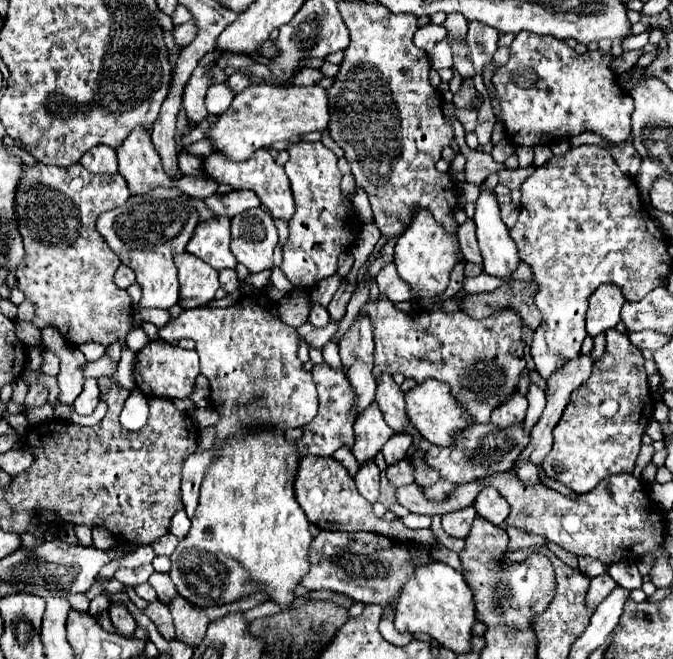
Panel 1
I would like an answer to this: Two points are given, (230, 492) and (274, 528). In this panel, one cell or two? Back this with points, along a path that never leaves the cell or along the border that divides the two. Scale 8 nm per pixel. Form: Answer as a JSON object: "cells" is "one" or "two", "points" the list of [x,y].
{"cells":"one","points":[[237,508],[271,517]]}

